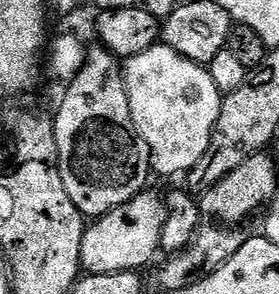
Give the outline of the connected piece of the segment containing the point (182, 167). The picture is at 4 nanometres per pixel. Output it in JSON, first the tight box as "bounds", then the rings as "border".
{"bounds":[122,44,222,175],"border":[[[157,44],[151,46],[146,52],[127,59],[122,66],[124,83],[130,100],[130,116],[134,116],[134,124],[146,140],[148,151],[152,153],[152,168],[160,174],[187,175],[188,171],[206,156],[206,148],[210,148],[210,136],[214,132],[214,124],[220,115],[222,95],[215,87],[208,68],[199,66],[196,62],[186,60],[178,52],[168,46]]]}

